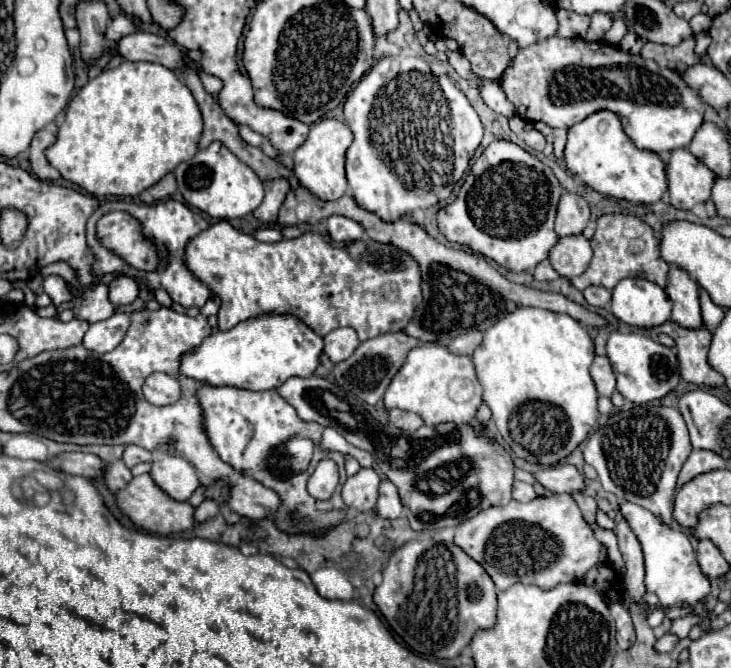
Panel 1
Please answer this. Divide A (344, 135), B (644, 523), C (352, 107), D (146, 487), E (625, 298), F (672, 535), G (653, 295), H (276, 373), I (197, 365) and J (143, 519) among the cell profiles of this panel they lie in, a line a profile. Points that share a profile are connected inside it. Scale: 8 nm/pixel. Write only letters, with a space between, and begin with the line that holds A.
A
B F
C
D J
E G
H I

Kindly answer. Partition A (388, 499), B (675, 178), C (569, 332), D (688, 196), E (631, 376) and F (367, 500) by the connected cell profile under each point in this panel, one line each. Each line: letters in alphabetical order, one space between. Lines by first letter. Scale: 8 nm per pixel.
A
B D
C
E
F

